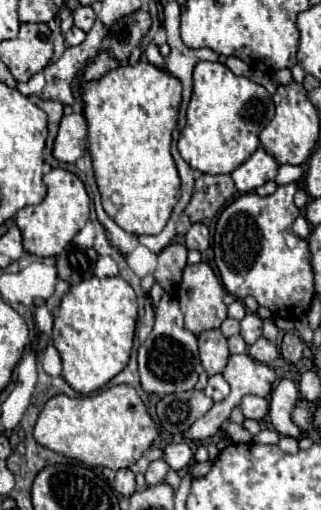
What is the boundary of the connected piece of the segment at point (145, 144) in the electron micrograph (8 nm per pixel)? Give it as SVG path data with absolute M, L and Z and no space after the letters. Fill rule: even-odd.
M137 62L91 82L83 100L89 124L87 146L105 212L125 232L159 234L181 196L179 174L169 152L181 104L179 80L149 62Z

